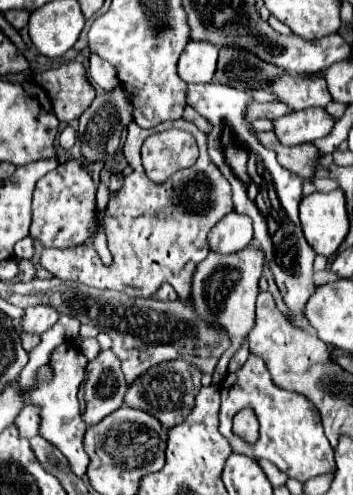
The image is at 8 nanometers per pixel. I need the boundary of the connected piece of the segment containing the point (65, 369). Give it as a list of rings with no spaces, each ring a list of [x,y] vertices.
[[[68,340],[64,344],[60,344],[52,354],[50,354],[50,366],[54,372],[54,378],[50,378],[48,382],[40,382],[40,386],[30,394],[30,402],[34,406],[40,408],[40,428],[38,434],[48,440],[50,444],[54,444],[70,462],[72,472],[82,478],[86,474],[88,468],[88,454],[84,452],[84,432],[86,432],[86,424],[80,418],[80,404],[76,398],[78,386],[84,378],[84,368],[86,368],[88,360],[86,356],[80,352],[80,348]]]

